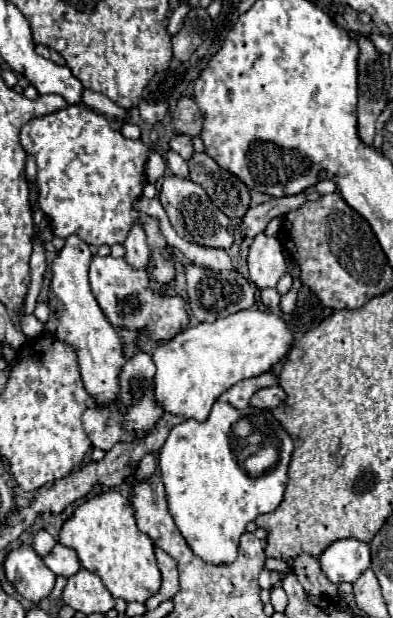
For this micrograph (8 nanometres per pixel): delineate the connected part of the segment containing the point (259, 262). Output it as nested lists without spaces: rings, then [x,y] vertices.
[[[257,234],[249,248],[249,280],[259,288],[275,288],[279,278],[287,272],[281,244],[275,236]]]

